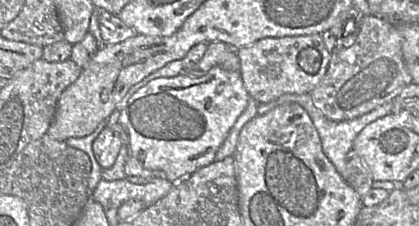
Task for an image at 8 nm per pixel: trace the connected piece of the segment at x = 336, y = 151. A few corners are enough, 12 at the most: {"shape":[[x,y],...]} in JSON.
{"shape":[[311,93],[285,95],[298,103],[319,133],[325,155],[342,176],[346,156],[370,123],[392,114],[389,101],[360,117],[333,121]]}

